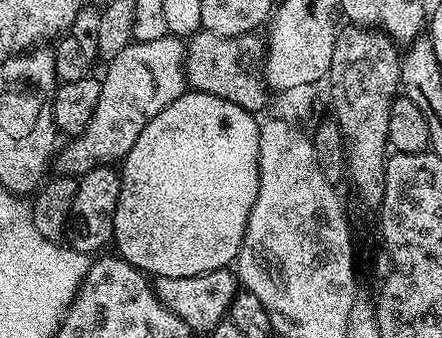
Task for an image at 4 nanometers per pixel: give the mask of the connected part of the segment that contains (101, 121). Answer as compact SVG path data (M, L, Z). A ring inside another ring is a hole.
M170 34L157 38L157 42L132 42L125 45L106 65L107 73L101 76L99 101L93 110L89 126L85 126L79 136L68 139L64 148L62 145L58 149L53 160L54 171L60 176L78 178L94 168L111 166L122 161L123 157L129 154L129 150L133 150L133 142L137 142L141 130L145 130L145 126L149 126L149 122L157 118L157 114L161 114L165 106L169 106L177 97L188 91L187 75L183 73L184 55L184 41Z

